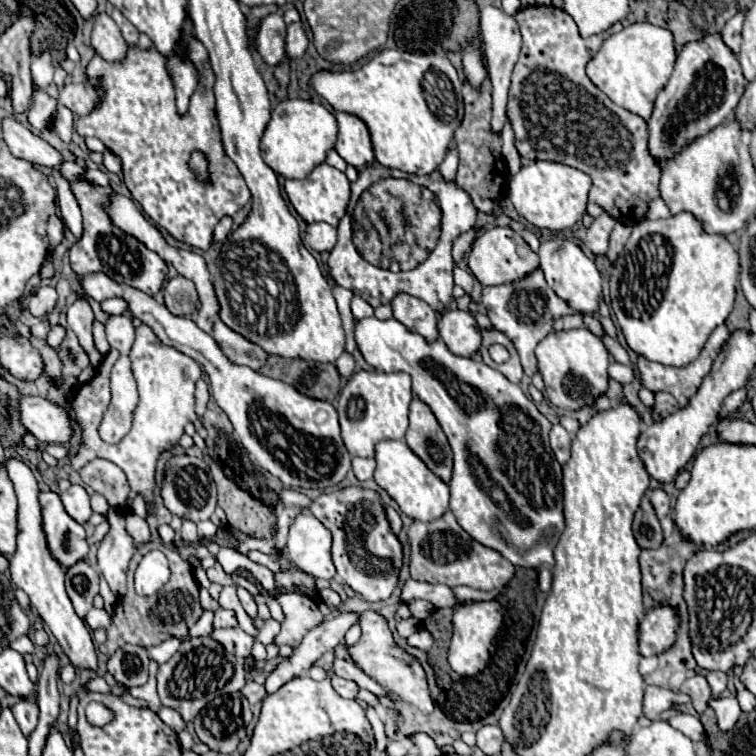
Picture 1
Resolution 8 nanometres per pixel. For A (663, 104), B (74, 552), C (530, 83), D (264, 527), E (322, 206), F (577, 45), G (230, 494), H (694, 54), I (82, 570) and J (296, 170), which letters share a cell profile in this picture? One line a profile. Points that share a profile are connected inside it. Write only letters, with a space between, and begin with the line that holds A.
A H
B
C F
D G
E
I
J

